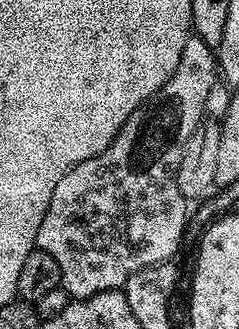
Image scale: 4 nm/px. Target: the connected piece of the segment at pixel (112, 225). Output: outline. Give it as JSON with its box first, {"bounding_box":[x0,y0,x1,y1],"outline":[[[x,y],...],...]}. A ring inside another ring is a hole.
{"bounding_box":[37,34,220,300],"outline":[[[191,34],[184,46],[180,66],[176,66],[172,78],[168,78],[168,82],[164,82],[162,89],[150,100],[144,101],[131,114],[128,122],[124,122],[124,126],[116,134],[116,138],[100,154],[96,154],[96,158],[88,158],[84,162],[80,162],[80,166],[76,166],[68,174],[64,174],[64,178],[60,178],[60,182],[56,182],[56,190],[52,190],[52,202],[40,222],[37,247],[41,251],[52,254],[52,258],[56,258],[56,266],[60,266],[61,287],[66,289],[71,298],[87,300],[92,294],[125,289],[128,278],[132,278],[132,274],[136,274],[136,270],[144,270],[153,264],[175,259],[174,255],[177,254],[178,247],[182,244],[182,235],[186,232],[186,208],[188,208],[187,200],[183,198],[176,186],[176,174],[180,166],[180,158],[184,154],[184,146],[188,146],[188,138],[192,138],[192,134],[198,129],[198,125],[203,123],[208,90],[211,90],[214,84],[219,83],[219,80],[220,73],[215,49],[208,47],[198,36]]]}

